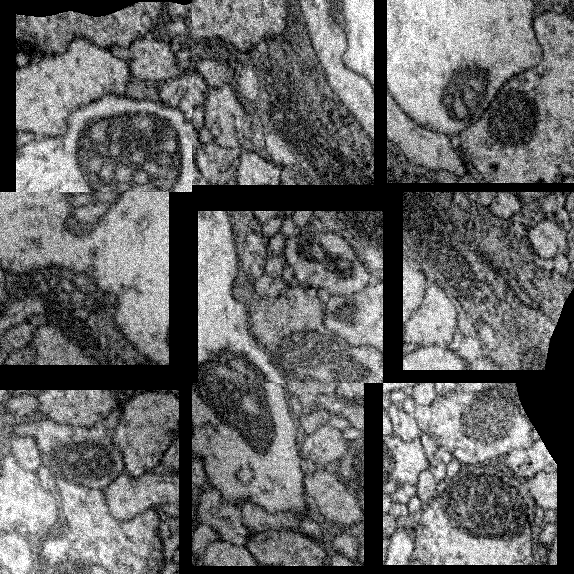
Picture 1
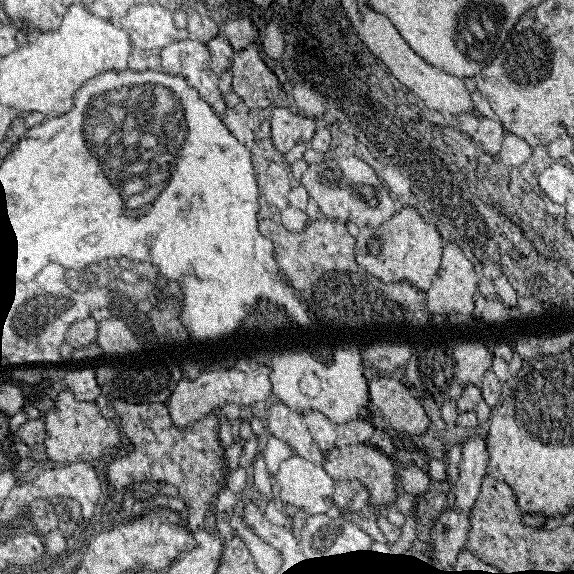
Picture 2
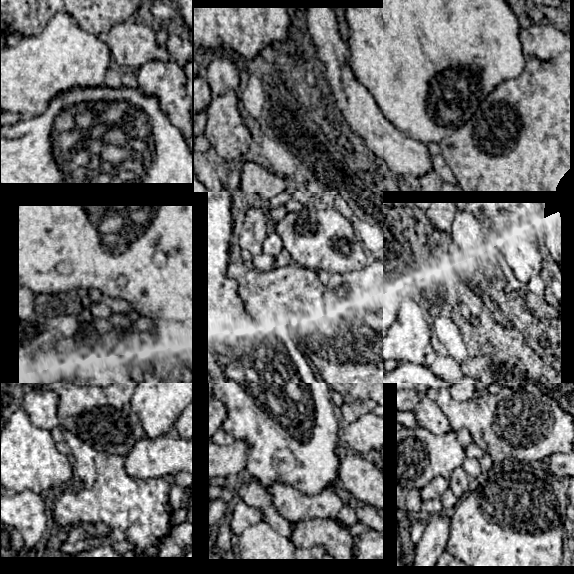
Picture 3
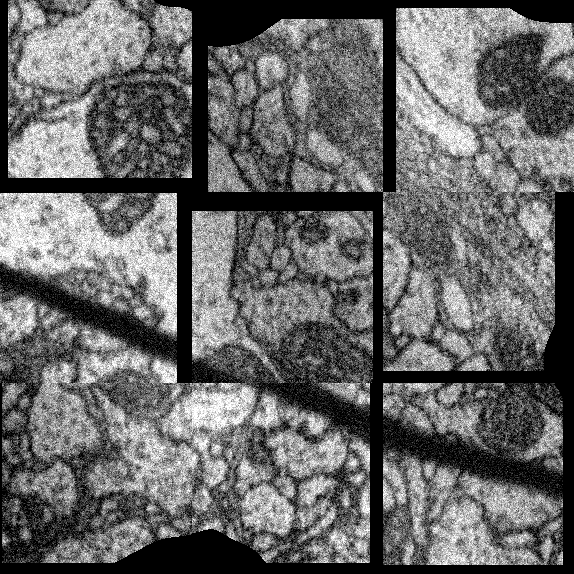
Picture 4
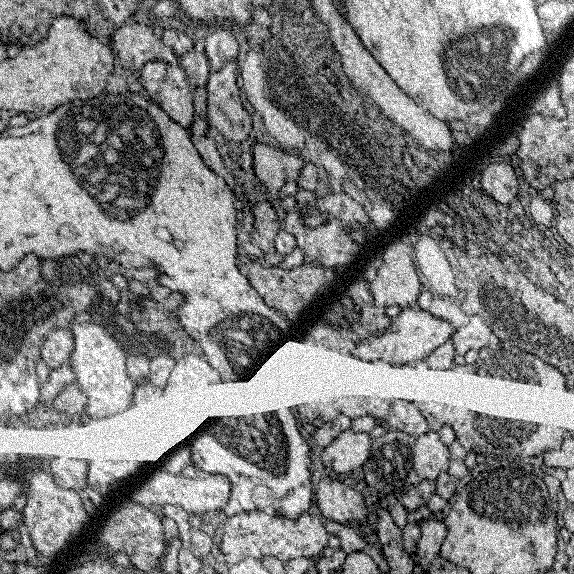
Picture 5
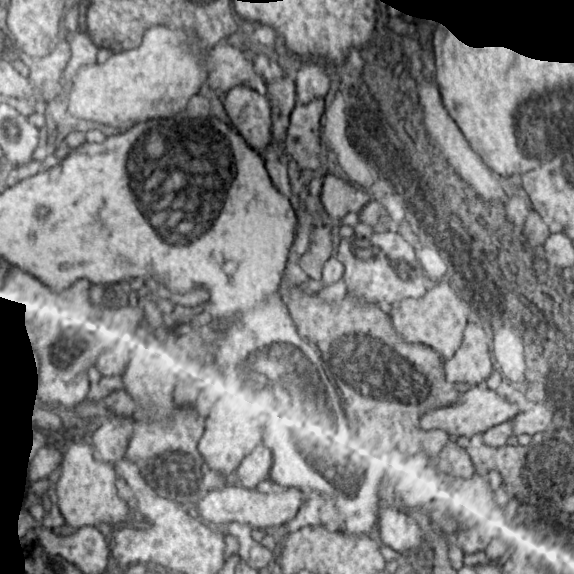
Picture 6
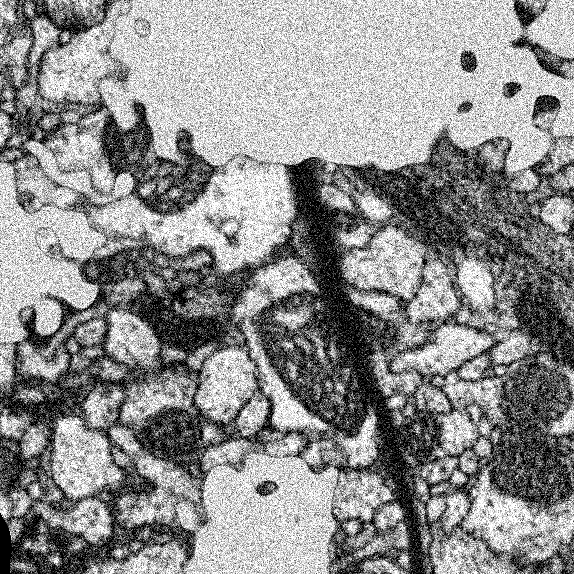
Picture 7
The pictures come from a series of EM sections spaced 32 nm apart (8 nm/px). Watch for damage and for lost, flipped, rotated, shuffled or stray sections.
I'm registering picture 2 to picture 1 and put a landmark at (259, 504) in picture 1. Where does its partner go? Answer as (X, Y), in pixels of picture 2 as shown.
(327, 416)

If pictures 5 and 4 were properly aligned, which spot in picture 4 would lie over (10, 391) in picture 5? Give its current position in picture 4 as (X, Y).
(8, 322)

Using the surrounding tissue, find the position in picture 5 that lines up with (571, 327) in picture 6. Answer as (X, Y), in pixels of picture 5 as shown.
(487, 220)

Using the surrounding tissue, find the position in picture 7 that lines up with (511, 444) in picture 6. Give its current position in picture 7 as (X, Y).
(487, 377)

